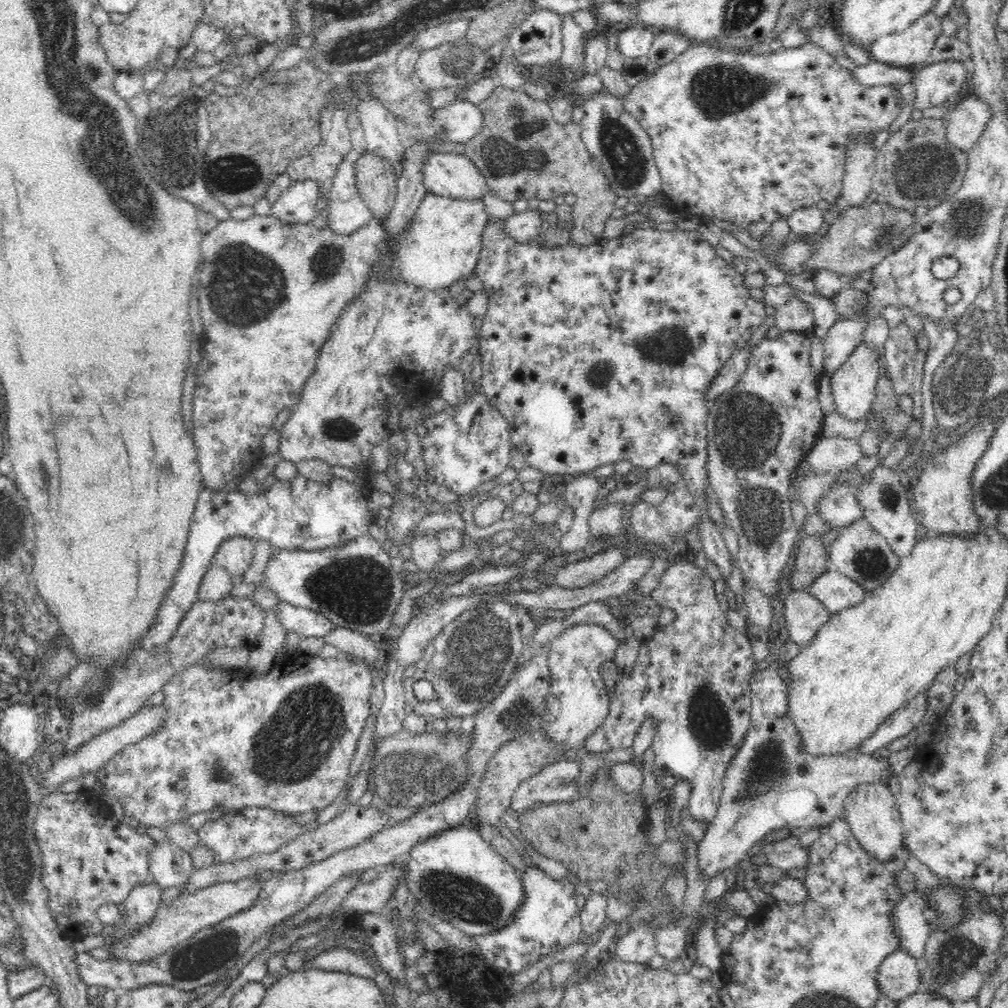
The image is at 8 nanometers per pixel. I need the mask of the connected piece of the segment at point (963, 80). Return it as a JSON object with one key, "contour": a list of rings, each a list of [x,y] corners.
{"contour":[[[960,61],[927,63],[914,67],[914,110],[947,104],[952,96],[967,92],[967,70]]]}

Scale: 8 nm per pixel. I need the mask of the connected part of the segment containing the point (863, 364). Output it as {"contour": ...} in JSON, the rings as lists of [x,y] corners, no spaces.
{"contour":[[[862,342],[846,359],[838,370],[834,371],[831,380],[831,393],[838,411],[848,420],[860,420],[871,414],[871,408],[876,398],[877,380],[881,368],[882,357],[877,355],[875,348]]]}

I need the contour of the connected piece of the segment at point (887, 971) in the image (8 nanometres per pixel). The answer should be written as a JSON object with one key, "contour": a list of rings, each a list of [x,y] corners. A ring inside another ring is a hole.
{"contour":[[[904,950],[891,952],[878,965],[875,981],[882,995],[895,1001],[908,998],[922,982],[917,959]]]}

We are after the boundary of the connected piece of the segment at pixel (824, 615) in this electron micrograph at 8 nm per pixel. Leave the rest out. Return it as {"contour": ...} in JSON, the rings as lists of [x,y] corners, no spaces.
{"contour":[[[805,588],[792,590],[782,601],[789,638],[801,647],[806,646],[832,616]]]}

